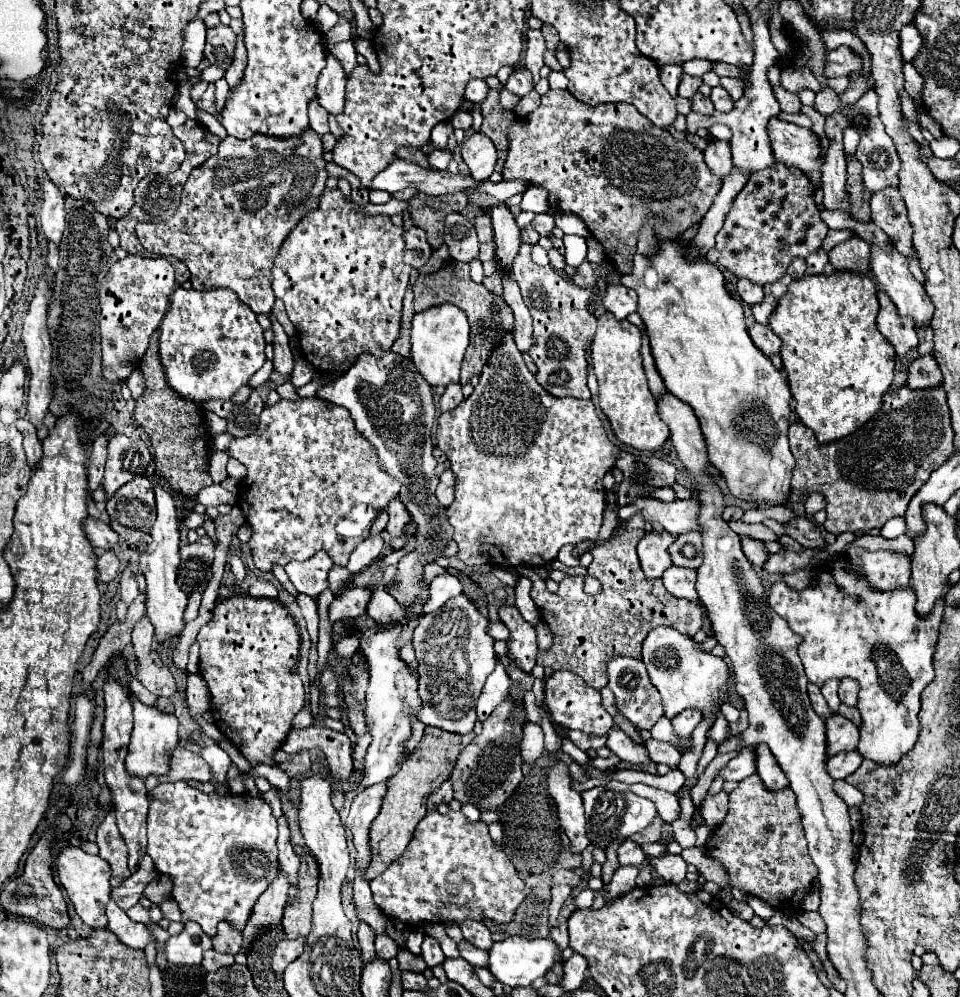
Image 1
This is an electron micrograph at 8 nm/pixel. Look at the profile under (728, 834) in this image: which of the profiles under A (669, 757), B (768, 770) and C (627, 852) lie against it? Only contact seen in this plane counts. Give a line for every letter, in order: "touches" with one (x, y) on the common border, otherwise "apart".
A: apart
B: touches (767, 786)
C: apart

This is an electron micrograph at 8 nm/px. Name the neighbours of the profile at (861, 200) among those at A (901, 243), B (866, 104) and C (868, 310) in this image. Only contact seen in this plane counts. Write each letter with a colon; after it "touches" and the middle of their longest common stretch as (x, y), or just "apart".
A: touches (870, 207)
B: touches (861, 174)
C: apart

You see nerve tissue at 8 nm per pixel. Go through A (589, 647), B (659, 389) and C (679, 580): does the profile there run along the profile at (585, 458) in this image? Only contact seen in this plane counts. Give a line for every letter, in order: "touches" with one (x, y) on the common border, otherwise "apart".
A: touches (524, 565)
B: apart
C: apart

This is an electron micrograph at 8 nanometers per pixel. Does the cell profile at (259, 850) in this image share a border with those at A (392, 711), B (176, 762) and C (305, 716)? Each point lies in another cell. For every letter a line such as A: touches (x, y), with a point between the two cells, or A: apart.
A: apart
B: touches (167, 782)
C: apart

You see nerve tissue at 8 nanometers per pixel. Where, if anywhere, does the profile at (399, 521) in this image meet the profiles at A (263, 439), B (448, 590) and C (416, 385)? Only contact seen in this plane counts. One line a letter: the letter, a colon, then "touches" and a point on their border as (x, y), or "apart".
A: touches (390, 501)
B: apart
C: touches (404, 507)

